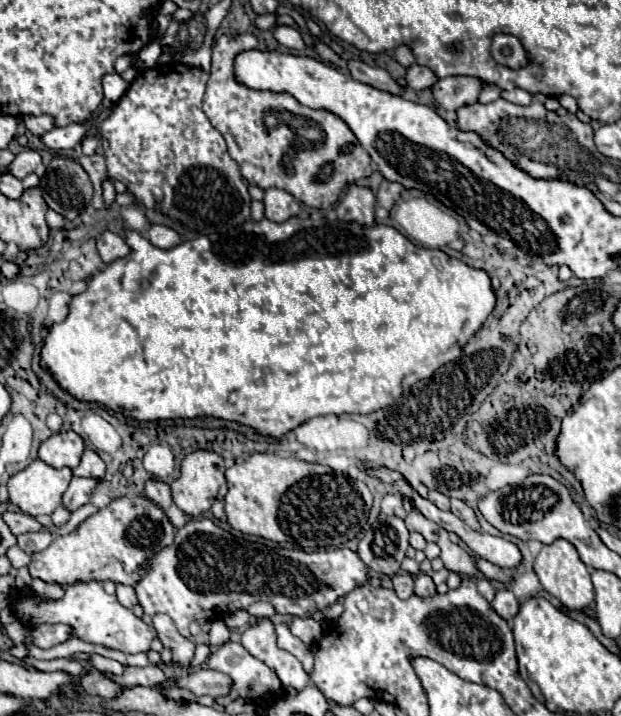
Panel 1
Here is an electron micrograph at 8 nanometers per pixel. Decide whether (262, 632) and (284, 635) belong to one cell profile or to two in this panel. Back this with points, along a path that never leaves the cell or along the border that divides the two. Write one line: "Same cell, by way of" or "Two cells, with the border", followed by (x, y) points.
Two cells, with the border (274, 623), (277, 645), (281, 649), (284, 649), (286, 652), (292, 653), (301, 662), (303, 669)

